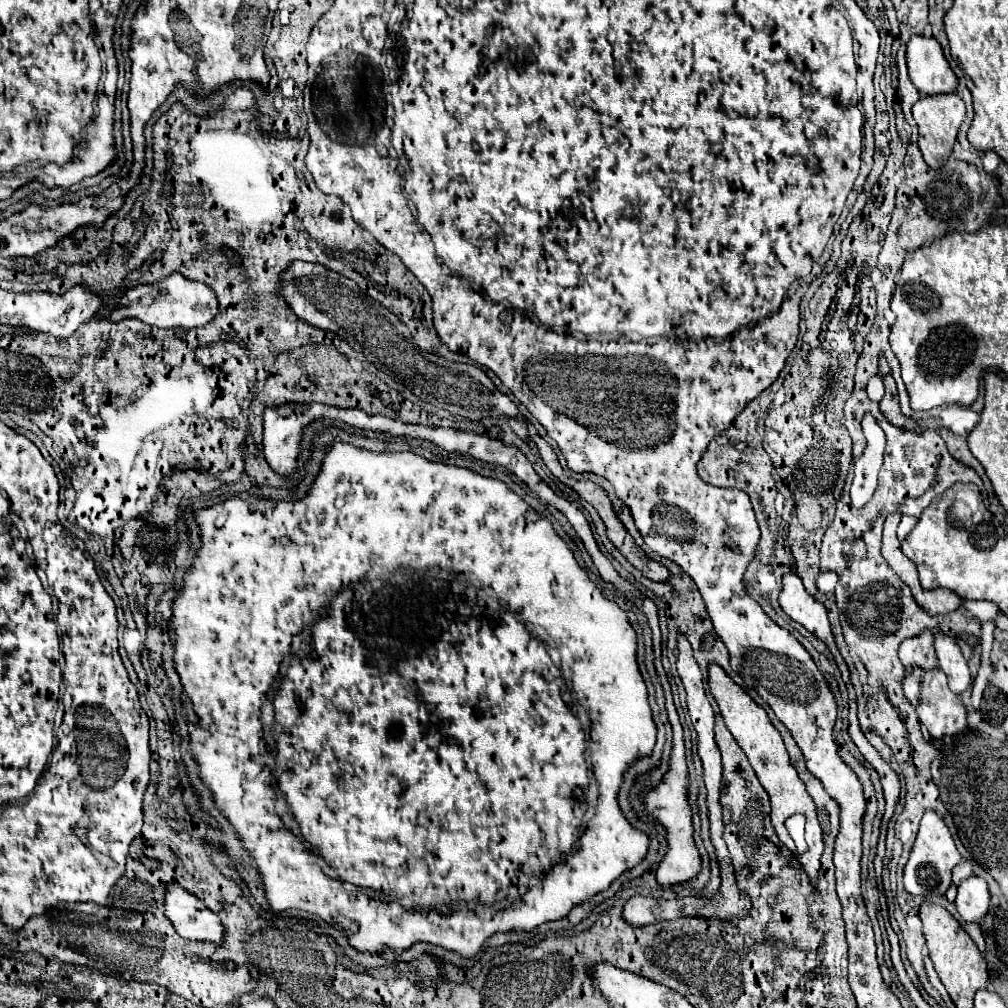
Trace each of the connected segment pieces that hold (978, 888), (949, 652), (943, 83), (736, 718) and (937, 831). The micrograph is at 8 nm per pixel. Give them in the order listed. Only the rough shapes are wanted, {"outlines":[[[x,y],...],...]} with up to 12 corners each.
{"outlines":[[[982,877],[958,885],[956,909],[966,923],[988,913],[990,893]],[[936,635],[940,669],[952,693],[972,683],[960,647],[948,635]],[[910,37],[906,61],[922,95],[952,93],[958,79],[934,37]],[[712,663],[710,691],[814,887],[816,803],[764,707]],[[934,811],[920,821],[904,889],[944,895],[960,853]]]}

